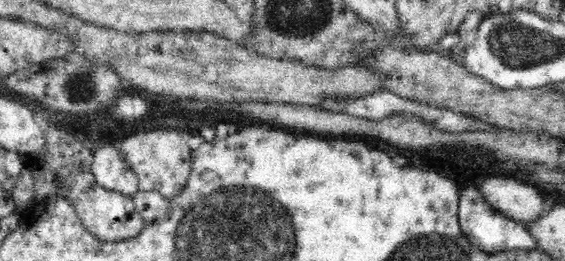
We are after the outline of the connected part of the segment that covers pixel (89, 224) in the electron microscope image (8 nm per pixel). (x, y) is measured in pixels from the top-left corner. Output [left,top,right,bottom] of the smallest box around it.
[57,171,144,241]

